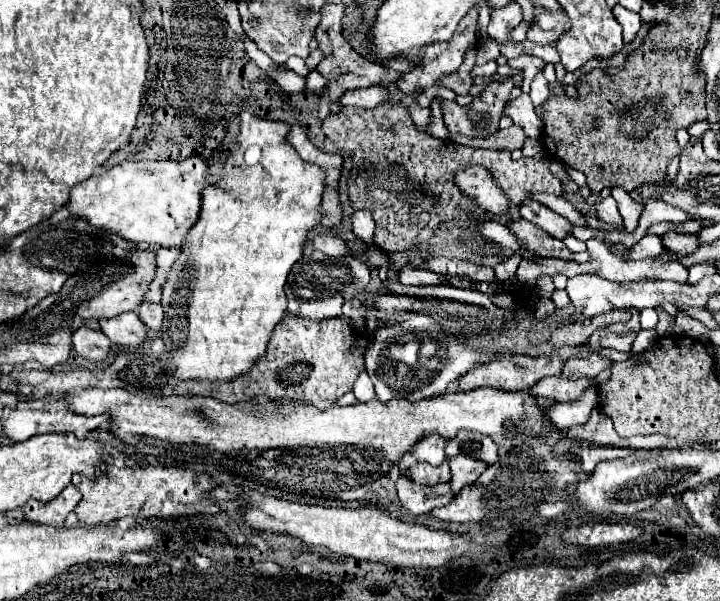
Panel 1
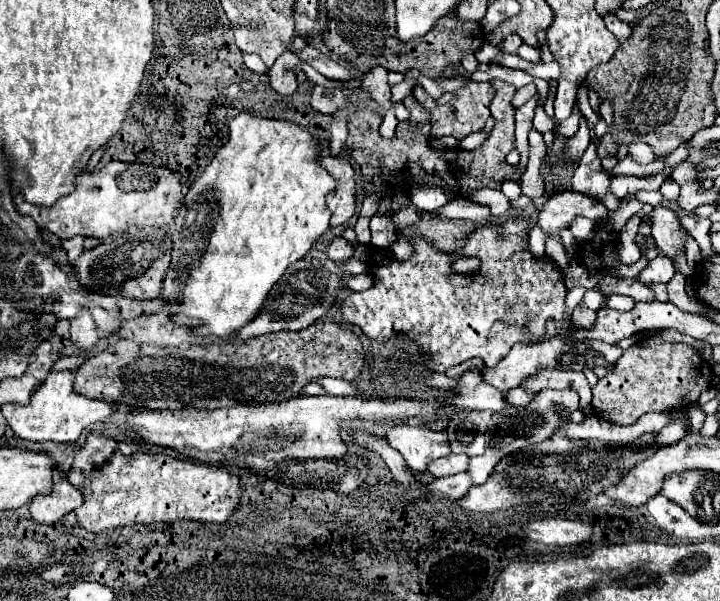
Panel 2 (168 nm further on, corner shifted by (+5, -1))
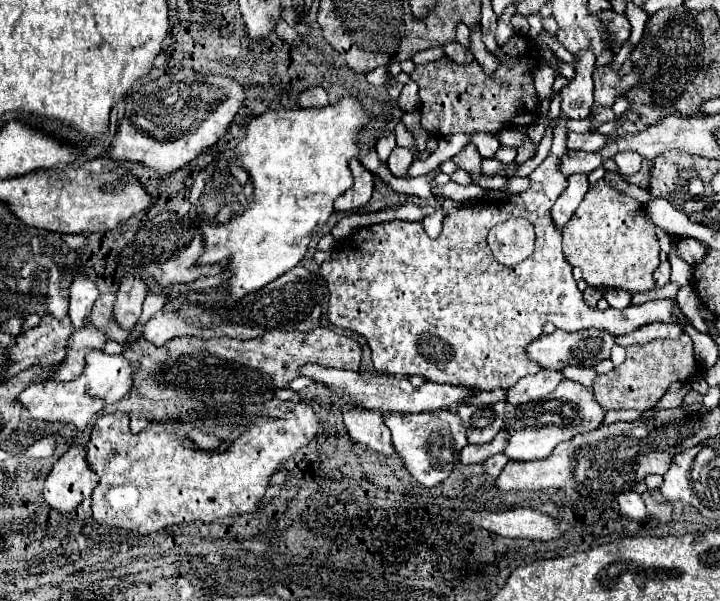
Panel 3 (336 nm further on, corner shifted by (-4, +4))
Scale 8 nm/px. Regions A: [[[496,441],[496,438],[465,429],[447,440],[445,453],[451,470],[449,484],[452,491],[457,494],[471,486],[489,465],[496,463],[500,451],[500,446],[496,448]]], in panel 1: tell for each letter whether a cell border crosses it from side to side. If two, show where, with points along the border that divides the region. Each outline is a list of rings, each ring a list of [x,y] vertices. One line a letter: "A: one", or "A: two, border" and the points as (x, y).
A: two, border (448, 458), (460, 453), (466, 453), (489, 464)

